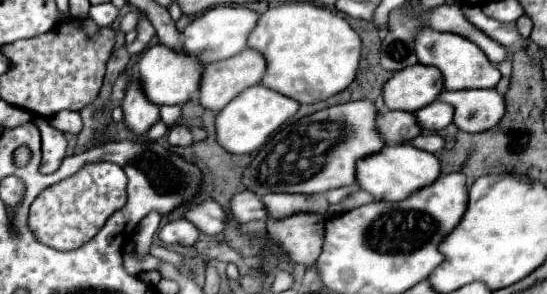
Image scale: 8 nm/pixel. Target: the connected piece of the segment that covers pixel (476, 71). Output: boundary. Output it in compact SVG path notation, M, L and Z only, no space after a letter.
M424 27L415 36L414 53L422 65L432 65L440 69L444 77L444 87L448 91L458 91L458 89L494 89L496 83L500 81L500 71L496 65L488 61L488 57L476 47L472 41L454 35L454 33L440 33L430 27Z

